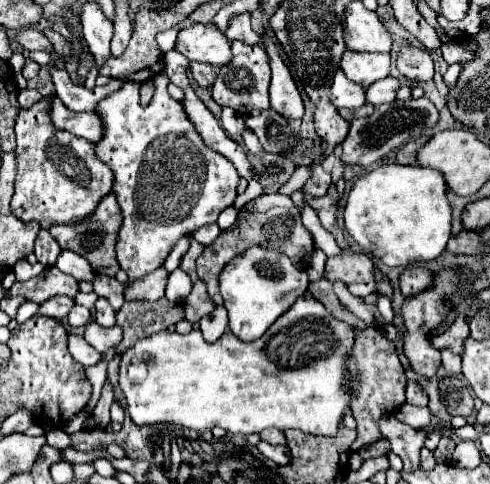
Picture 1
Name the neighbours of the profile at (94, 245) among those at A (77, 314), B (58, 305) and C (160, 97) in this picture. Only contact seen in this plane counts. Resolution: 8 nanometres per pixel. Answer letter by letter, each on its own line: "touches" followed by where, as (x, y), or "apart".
A: apart
B: apart
C: touches (118, 230)

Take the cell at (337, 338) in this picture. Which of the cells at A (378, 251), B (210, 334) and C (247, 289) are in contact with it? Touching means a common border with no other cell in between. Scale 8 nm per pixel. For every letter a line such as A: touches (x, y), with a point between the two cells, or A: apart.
A: apart
B: touches (211, 342)
C: touches (269, 327)

